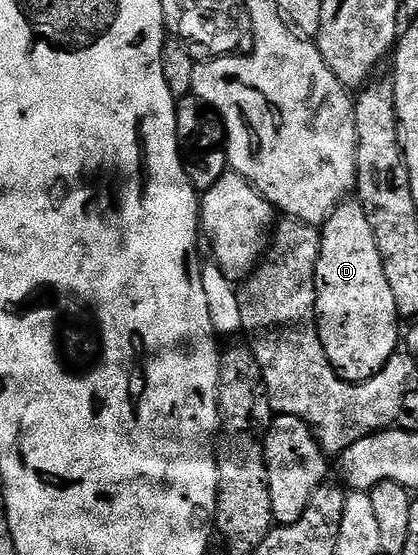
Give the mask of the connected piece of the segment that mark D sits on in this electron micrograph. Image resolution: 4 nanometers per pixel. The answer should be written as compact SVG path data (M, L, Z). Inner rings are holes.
M344 202L327 217L321 228L321 250L319 251L319 261L317 262L317 274L315 275L315 293L317 294L317 302L315 303L315 314L319 321L319 337L321 338L321 346L325 346L325 354L329 358L329 362L334 366L335 371L343 377L344 380L352 382L362 382L365 380L376 379L387 367L391 357L396 355L398 346L401 344L401 328L399 332L399 323L401 317L397 310L397 302L393 302L393 290L389 290L389 278L385 278L385 270L383 269L383 259L377 250L377 242L373 238L373 230L369 226L369 222L365 218L365 210L363 205L358 202Z

